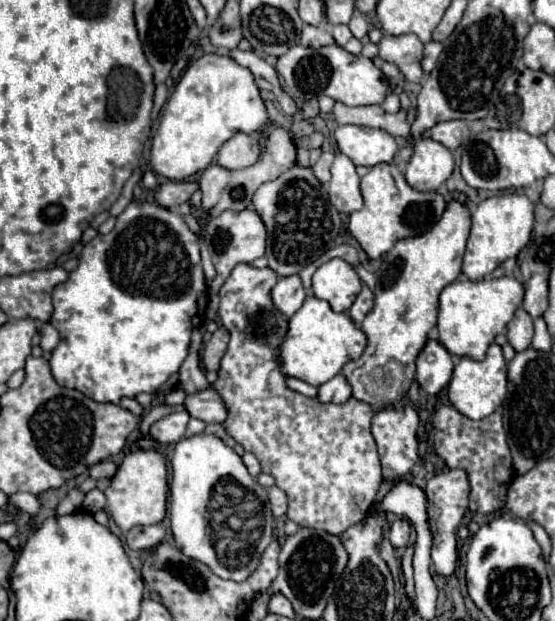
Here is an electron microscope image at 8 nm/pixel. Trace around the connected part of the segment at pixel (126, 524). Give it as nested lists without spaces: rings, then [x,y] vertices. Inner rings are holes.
[[[157,450],[129,452],[105,490],[107,510],[123,532],[137,524],[157,524],[167,514],[167,460]]]

